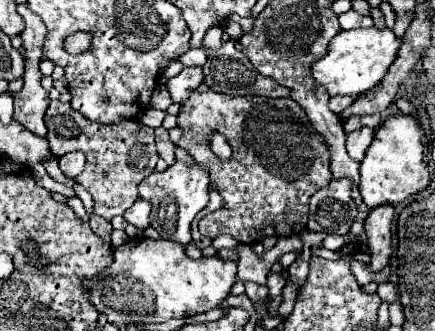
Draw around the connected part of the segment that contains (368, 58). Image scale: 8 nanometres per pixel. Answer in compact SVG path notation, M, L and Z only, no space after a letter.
M357 28L339 32L331 44L329 52L323 60L315 62L311 74L317 84L323 84L331 96L359 96L371 90L387 72L387 68L395 62L399 48L403 46L403 38L397 38L391 28Z

